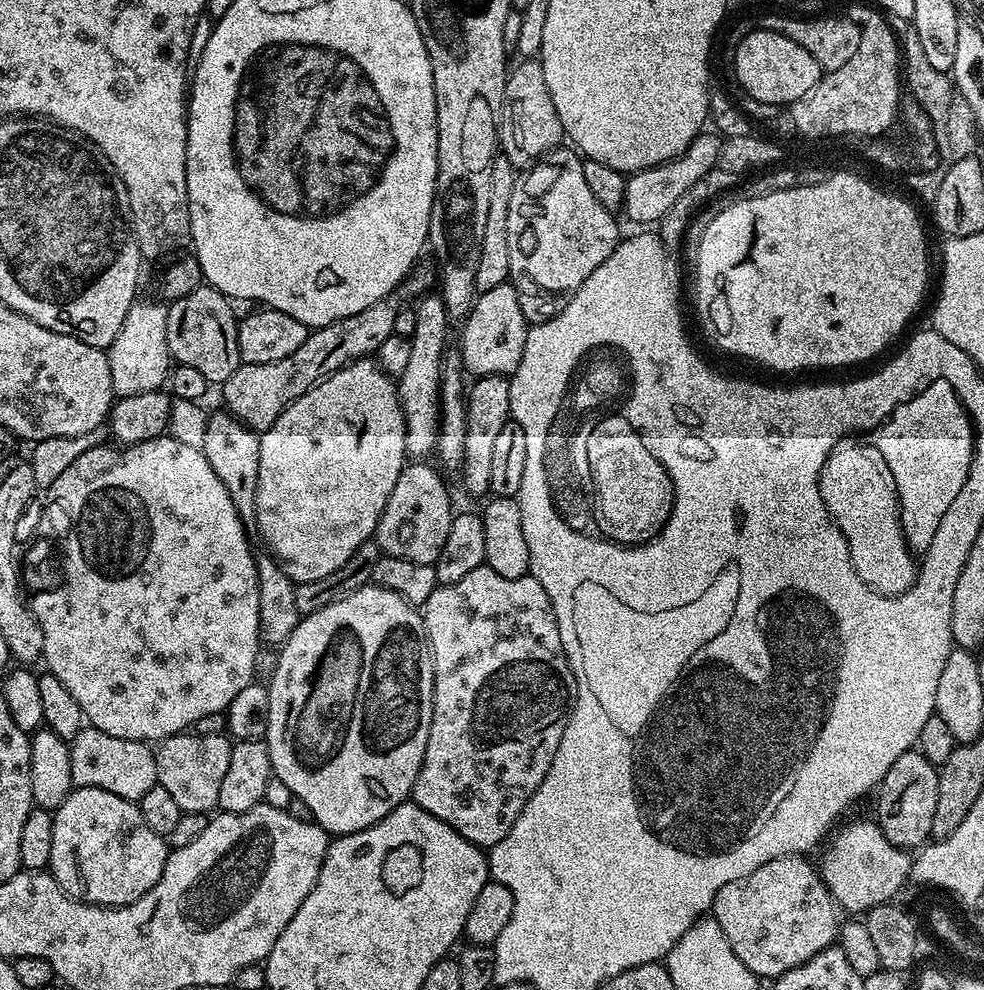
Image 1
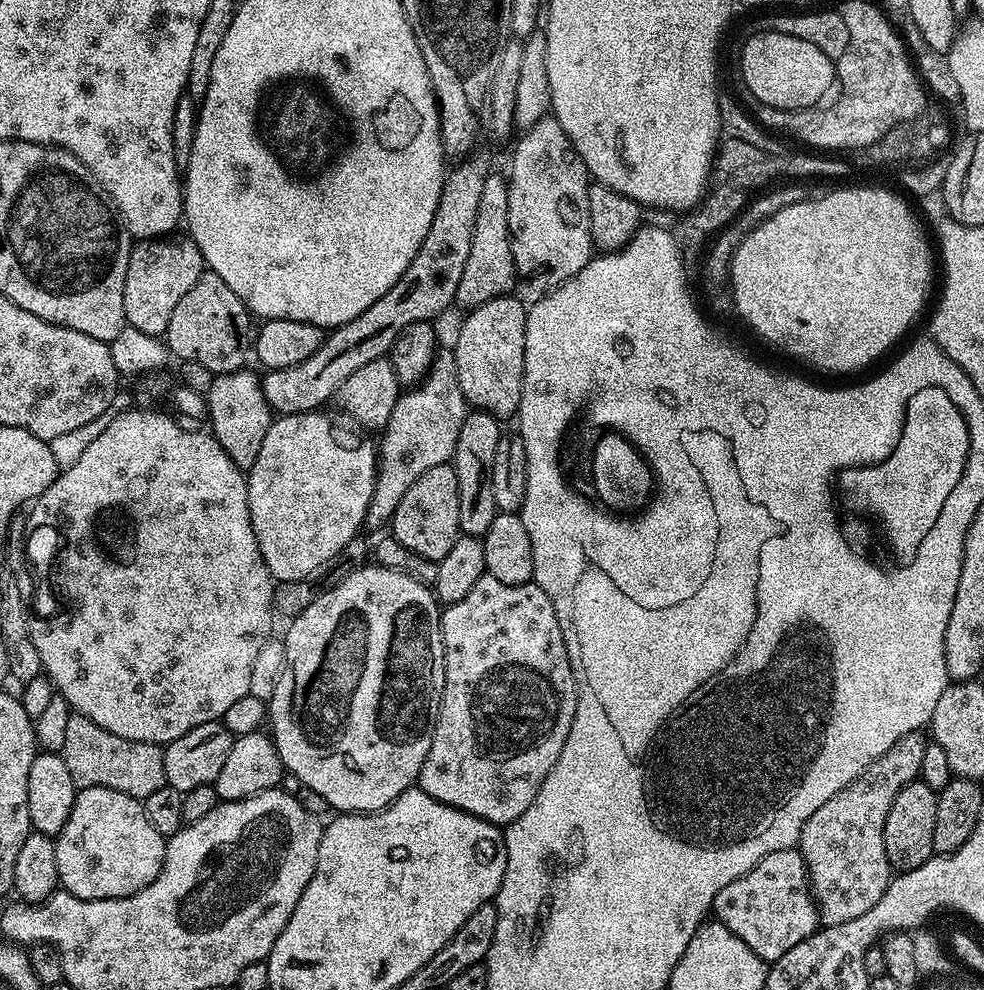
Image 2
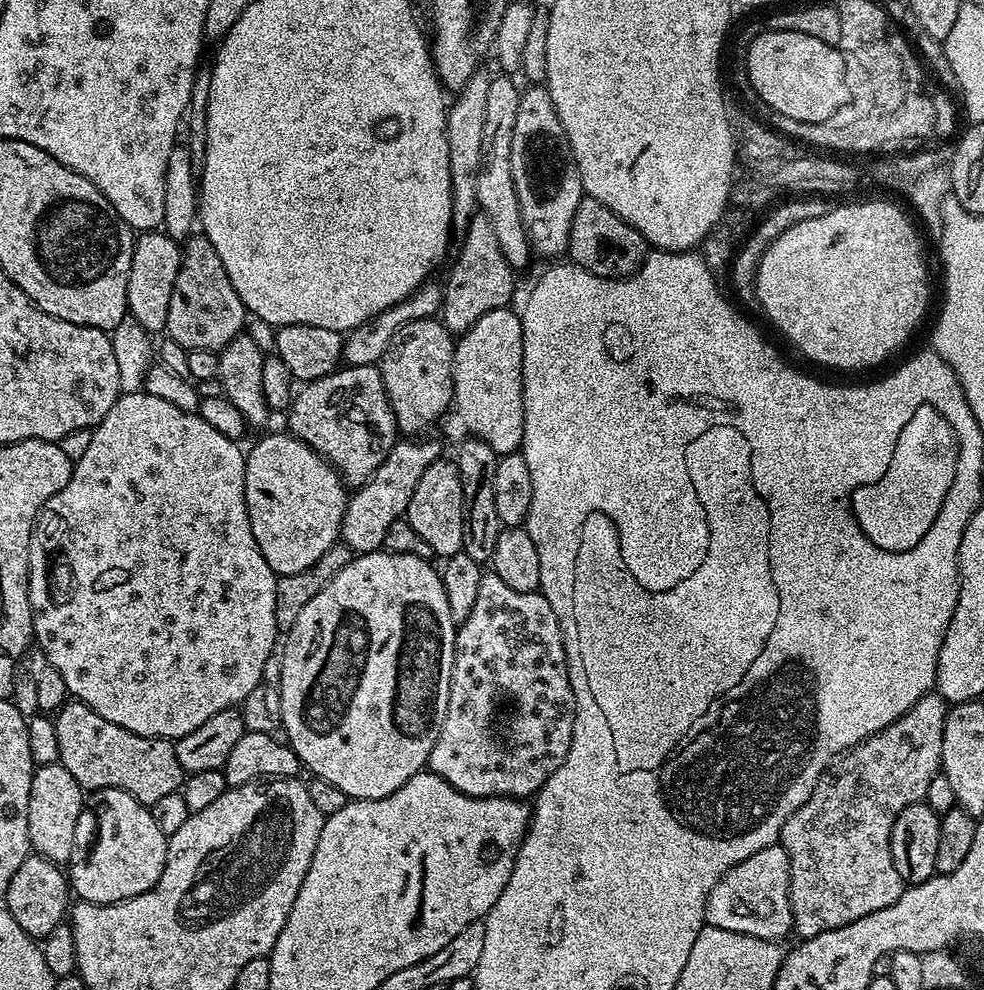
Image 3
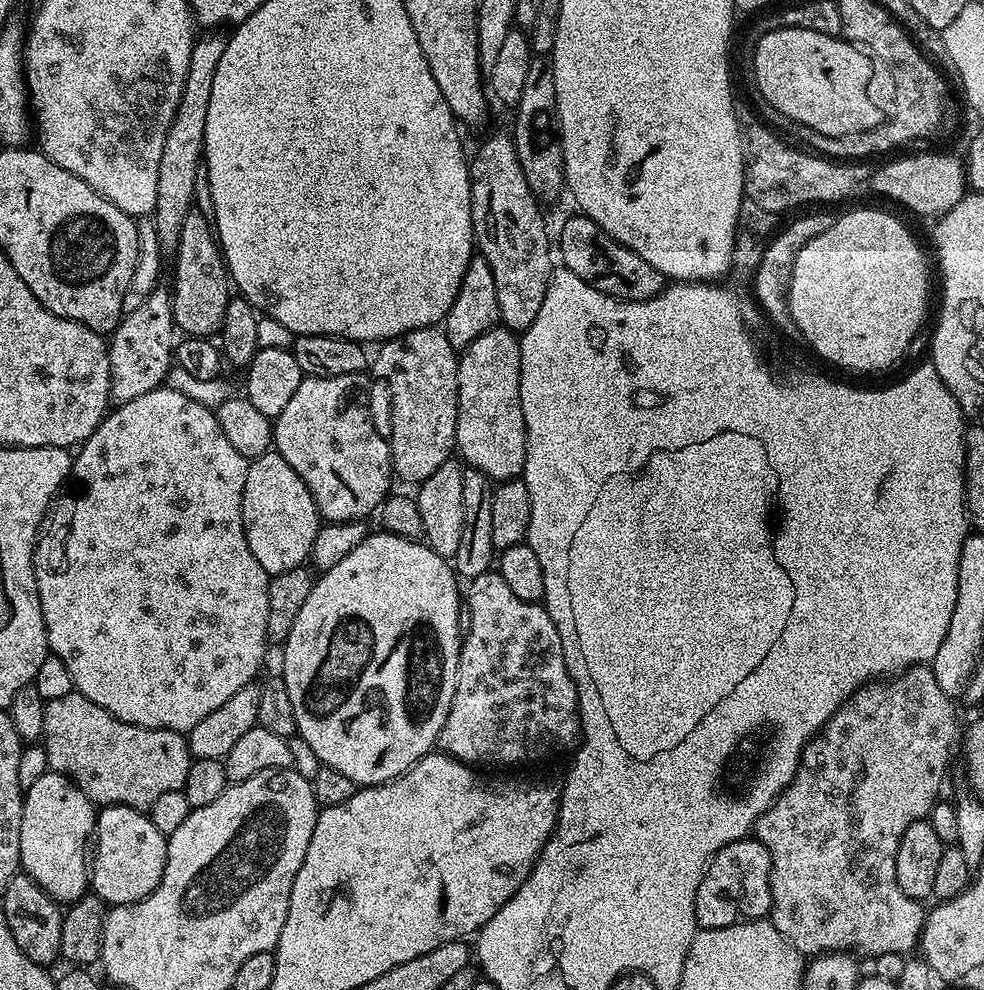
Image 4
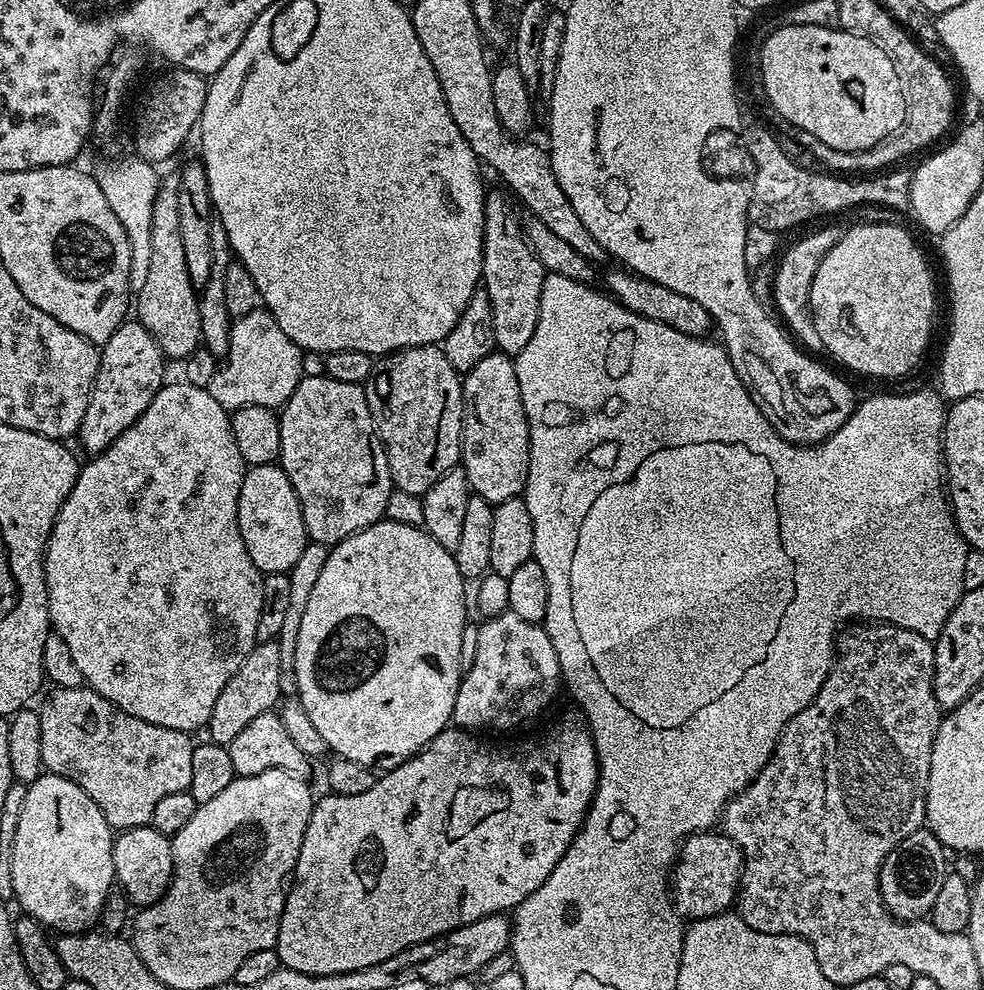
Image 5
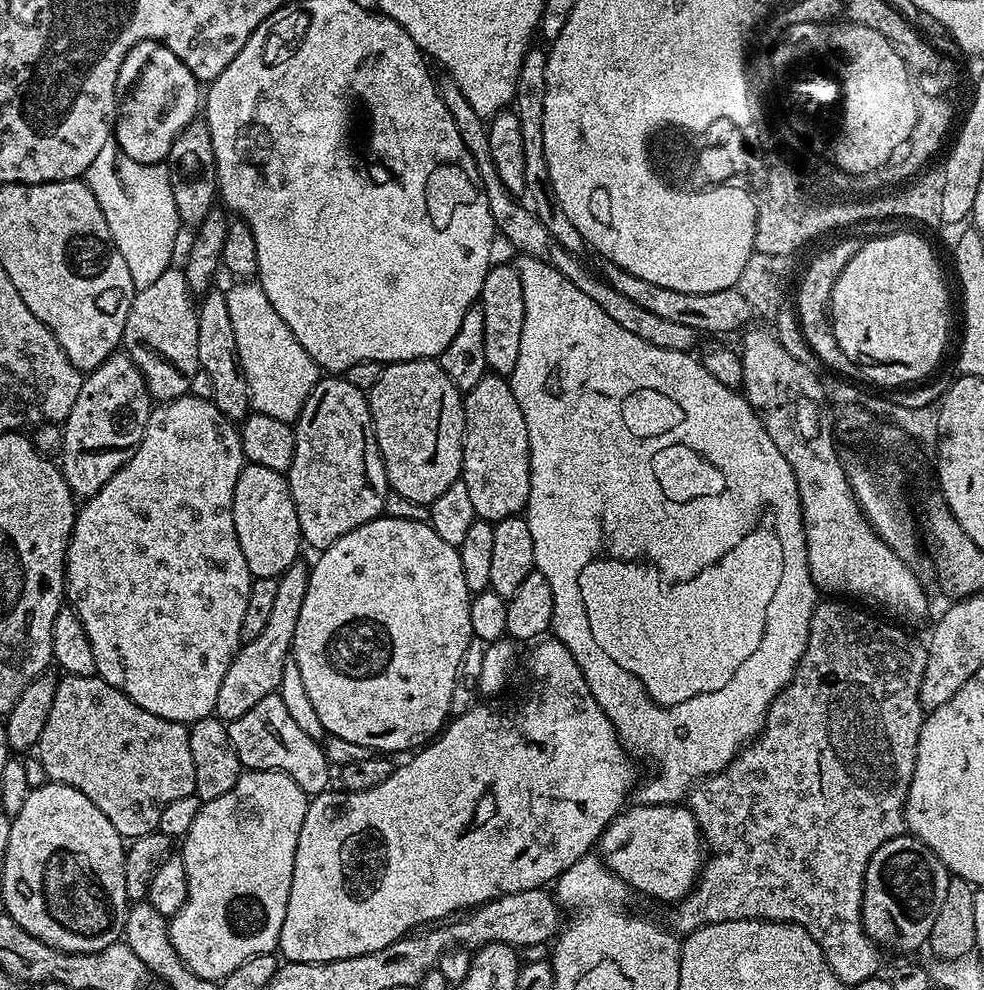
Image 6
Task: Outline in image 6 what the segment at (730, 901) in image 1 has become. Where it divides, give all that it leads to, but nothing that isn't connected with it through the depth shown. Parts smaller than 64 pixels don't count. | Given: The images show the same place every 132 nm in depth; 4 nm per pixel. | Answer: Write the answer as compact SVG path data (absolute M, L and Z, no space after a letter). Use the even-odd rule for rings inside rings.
M633 803L608 823L598 841L598 855L605 868L633 893L678 902L695 887L700 875L702 837L694 814L686 806Z

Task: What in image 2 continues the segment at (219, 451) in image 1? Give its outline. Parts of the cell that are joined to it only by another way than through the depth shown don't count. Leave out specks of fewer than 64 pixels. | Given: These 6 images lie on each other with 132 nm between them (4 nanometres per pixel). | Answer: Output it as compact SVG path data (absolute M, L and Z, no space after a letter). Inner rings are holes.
M241 370L213 376L210 390L206 393L207 423L212 424L210 435L219 442L222 450L226 450L226 454L230 454L232 461L241 470L254 466L254 458L258 458L258 450L262 450L262 442L266 439L266 430L270 430L274 419L272 407L266 402L261 377L248 371Z

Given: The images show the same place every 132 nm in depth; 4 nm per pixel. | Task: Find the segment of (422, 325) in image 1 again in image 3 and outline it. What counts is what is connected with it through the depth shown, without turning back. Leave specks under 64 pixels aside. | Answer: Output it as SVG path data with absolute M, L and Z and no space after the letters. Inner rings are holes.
M428 438L397 439L390 454L386 454L382 466L378 466L378 470L361 488L349 495L340 527L340 540L353 553L379 552L384 548L384 539L390 531L390 525L401 520L408 511L414 486L418 486L418 478L426 474L435 460L441 459L439 442L424 439Z

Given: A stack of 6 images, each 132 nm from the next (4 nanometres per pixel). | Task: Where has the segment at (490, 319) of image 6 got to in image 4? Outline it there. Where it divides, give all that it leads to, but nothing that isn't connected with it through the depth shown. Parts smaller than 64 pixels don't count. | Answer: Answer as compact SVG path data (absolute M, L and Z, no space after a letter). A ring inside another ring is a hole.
M496 132L480 144L468 166L472 239L479 255L486 258L498 290L500 324L523 334L538 318L542 298L554 271L554 248L548 245L548 228L540 213L541 201L530 190L518 162L516 142L511 135Z

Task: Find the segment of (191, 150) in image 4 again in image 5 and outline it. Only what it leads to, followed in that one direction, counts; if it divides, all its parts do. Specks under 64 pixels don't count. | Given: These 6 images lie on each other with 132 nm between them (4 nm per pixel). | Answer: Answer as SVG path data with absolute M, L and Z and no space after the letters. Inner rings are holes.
M175 171L160 176L160 189L154 198L154 214L152 215L152 233L150 234L150 270L146 270L146 286L142 286L134 296L134 316L158 342L169 361L183 362L201 347L200 338L200 297L197 285L190 282L190 274L186 274L186 253L182 246L182 230L178 226L178 182L179 175Z

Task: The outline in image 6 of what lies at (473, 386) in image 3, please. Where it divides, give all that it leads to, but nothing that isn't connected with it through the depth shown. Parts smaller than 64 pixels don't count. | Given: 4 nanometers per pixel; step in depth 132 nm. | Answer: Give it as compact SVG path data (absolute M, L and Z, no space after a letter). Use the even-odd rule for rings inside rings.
M485 374L482 382L463 393L464 402L464 466L462 479L470 490L470 502L477 517L482 520L505 520L519 516L528 507L530 498L530 438L526 434L526 418L522 418L522 406L514 398L511 383L505 377Z

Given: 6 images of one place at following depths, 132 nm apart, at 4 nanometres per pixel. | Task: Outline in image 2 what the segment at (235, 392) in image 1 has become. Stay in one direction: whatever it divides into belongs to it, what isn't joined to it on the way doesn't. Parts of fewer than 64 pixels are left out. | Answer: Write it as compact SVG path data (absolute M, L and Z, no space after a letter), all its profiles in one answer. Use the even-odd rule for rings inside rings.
M479 150L473 151L457 164L460 165L453 172L451 169L445 175L438 210L434 210L434 222L430 222L430 230L426 230L426 238L422 246L418 246L418 254L414 254L410 266L406 266L406 274L402 274L402 278L398 278L398 282L394 282L394 286L390 286L390 290L386 290L386 294L382 294L382 298L374 302L374 306L362 310L358 318L331 329L325 335L322 346L318 346L318 350L314 350L314 354L310 354L306 362L298 362L298 366L278 368L263 373L262 383L266 402L272 407L273 413L289 416L323 409L325 407L323 404L335 397L342 382L346 382L346 378L350 378L354 370L362 370L366 362L387 357L392 351L392 341L402 329L410 326L410 322L435 321L435 316L442 315L448 307L456 304L458 282L462 278L462 270L466 267L466 257L470 255L470 238L474 238L474 218L478 218L478 202L482 199L482 182L490 174L488 160Z

